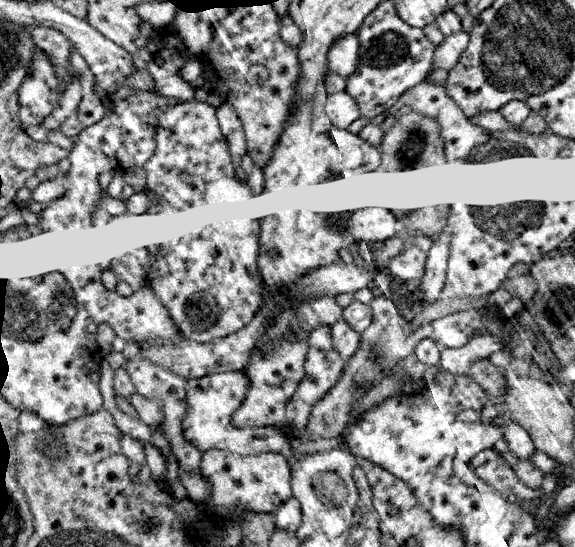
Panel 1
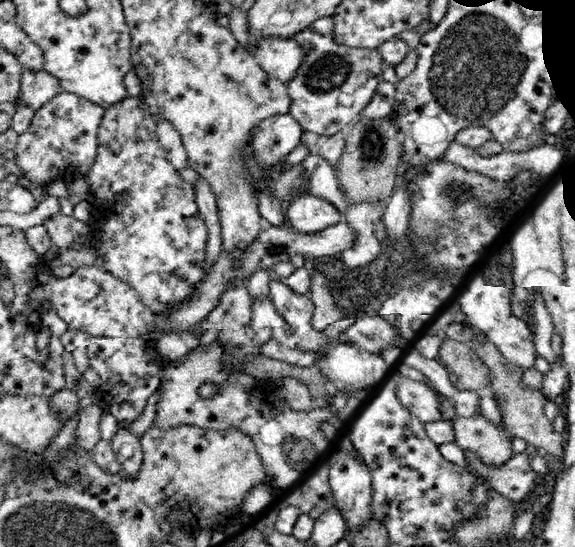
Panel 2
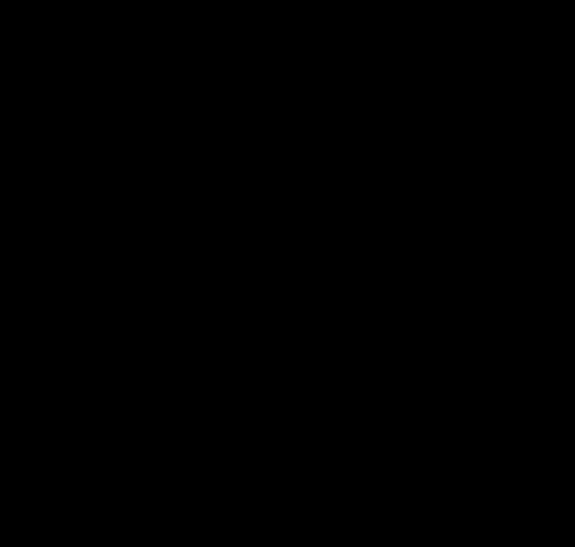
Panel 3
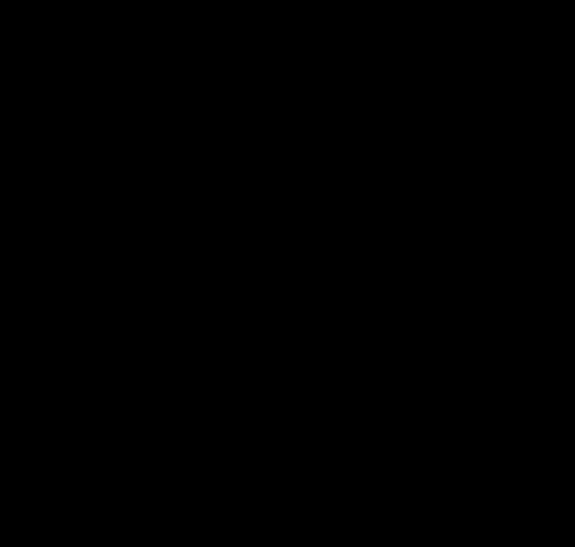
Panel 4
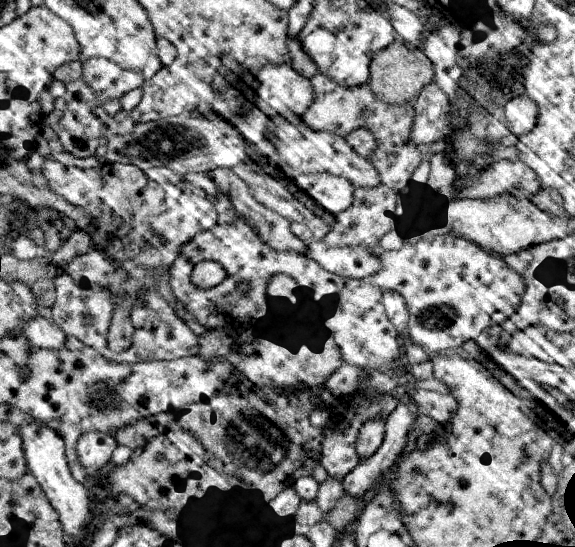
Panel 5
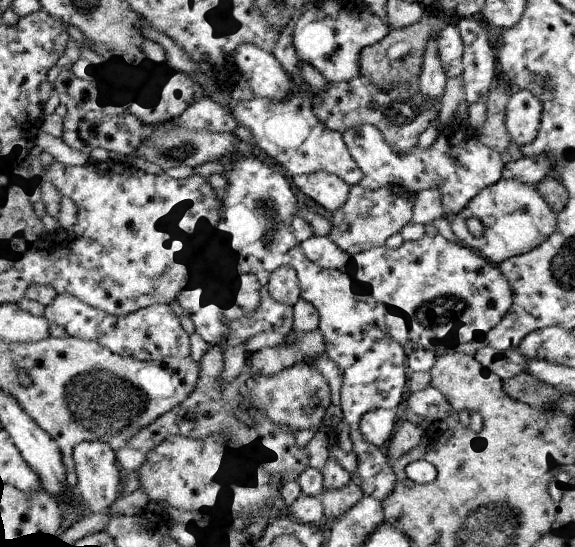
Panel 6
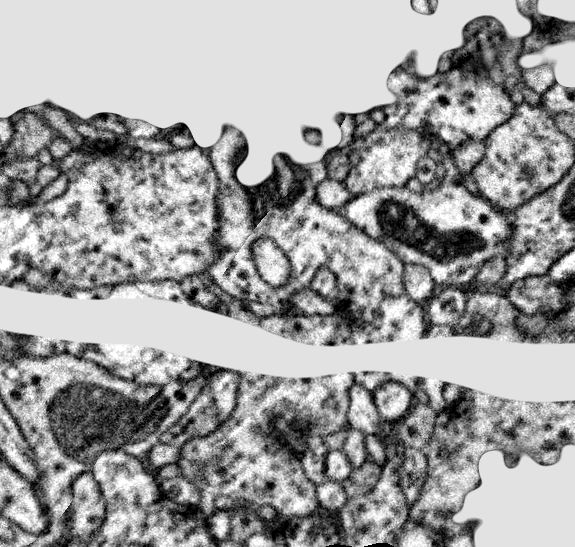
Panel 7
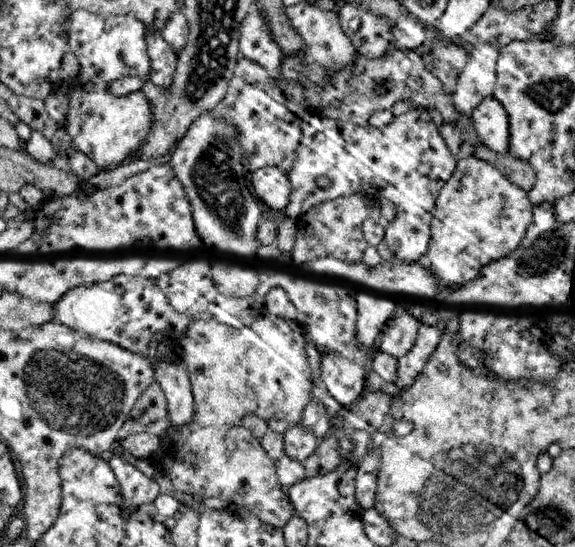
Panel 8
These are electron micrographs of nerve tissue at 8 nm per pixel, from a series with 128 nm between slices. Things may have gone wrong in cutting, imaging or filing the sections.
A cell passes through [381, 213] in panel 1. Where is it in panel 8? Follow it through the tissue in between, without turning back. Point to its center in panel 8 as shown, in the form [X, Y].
[273, 188]

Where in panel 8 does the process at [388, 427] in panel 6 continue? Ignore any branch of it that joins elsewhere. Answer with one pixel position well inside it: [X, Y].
[345, 381]

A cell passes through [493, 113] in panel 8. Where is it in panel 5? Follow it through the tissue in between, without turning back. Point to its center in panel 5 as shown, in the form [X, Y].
[522, 114]

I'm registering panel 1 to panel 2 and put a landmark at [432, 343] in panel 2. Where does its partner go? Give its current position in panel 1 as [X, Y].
[477, 377]

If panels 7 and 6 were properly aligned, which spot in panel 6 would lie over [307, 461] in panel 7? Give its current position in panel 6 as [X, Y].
[286, 471]

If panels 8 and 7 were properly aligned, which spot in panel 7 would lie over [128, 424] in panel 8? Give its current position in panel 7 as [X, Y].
[169, 437]

